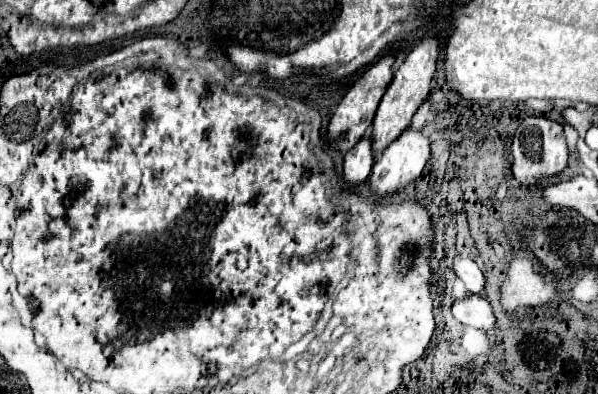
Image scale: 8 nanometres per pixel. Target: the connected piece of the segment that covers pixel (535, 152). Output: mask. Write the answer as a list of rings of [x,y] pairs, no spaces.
[[[525,117],[515,131],[511,153],[513,153],[513,175],[521,185],[527,183],[535,185],[545,177],[559,173],[567,165],[567,153],[569,153],[563,137],[563,125],[545,117]]]

